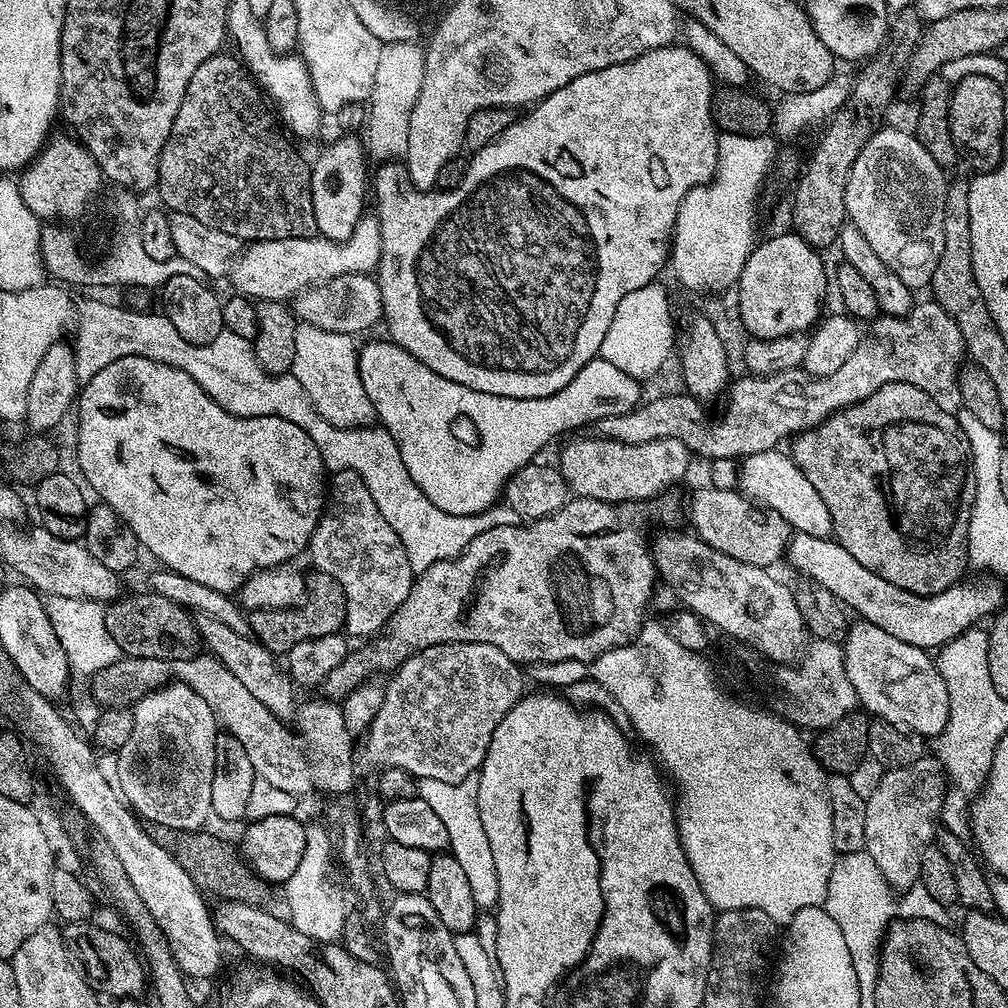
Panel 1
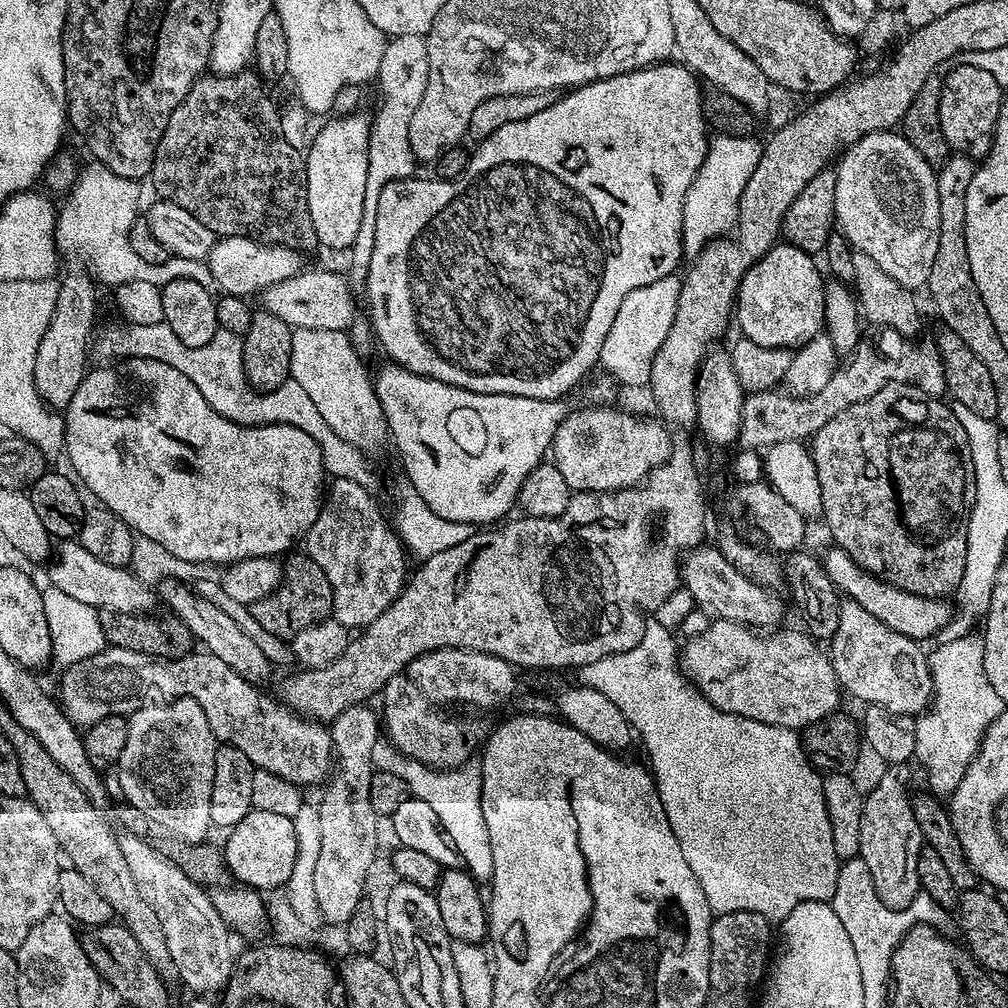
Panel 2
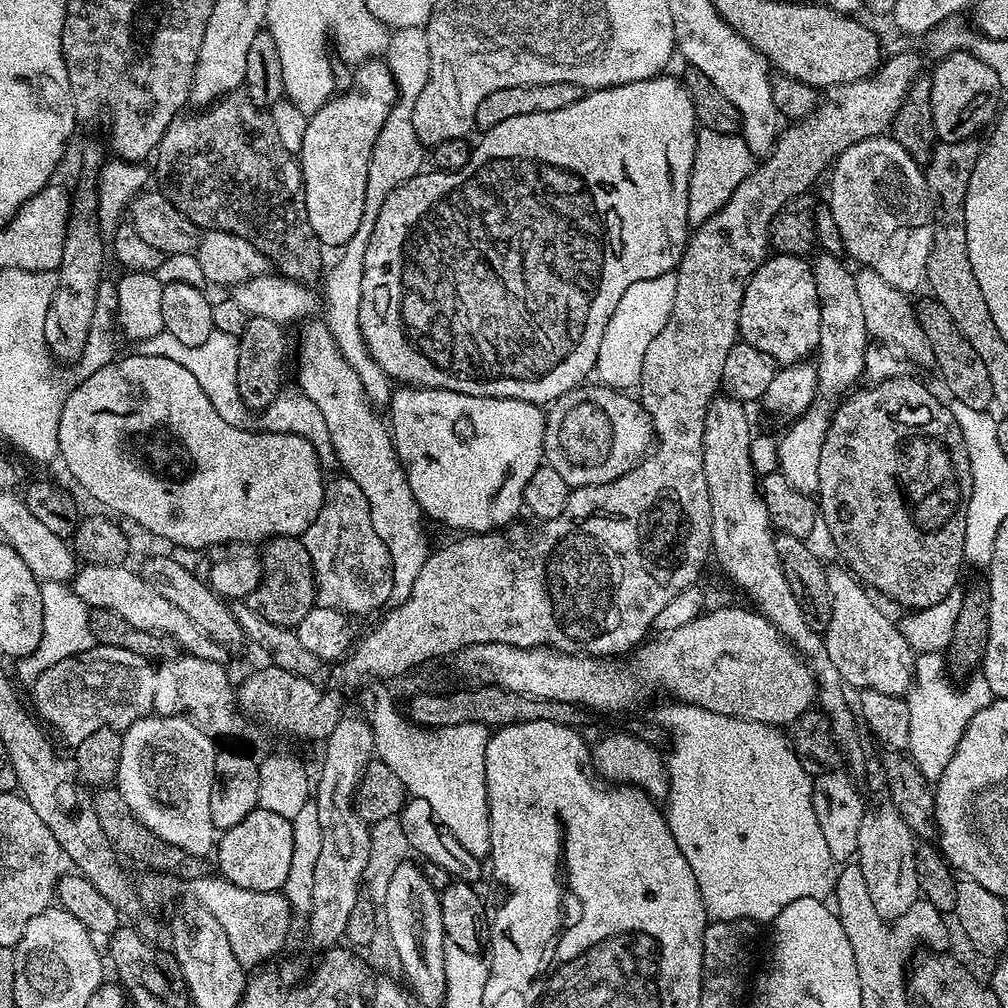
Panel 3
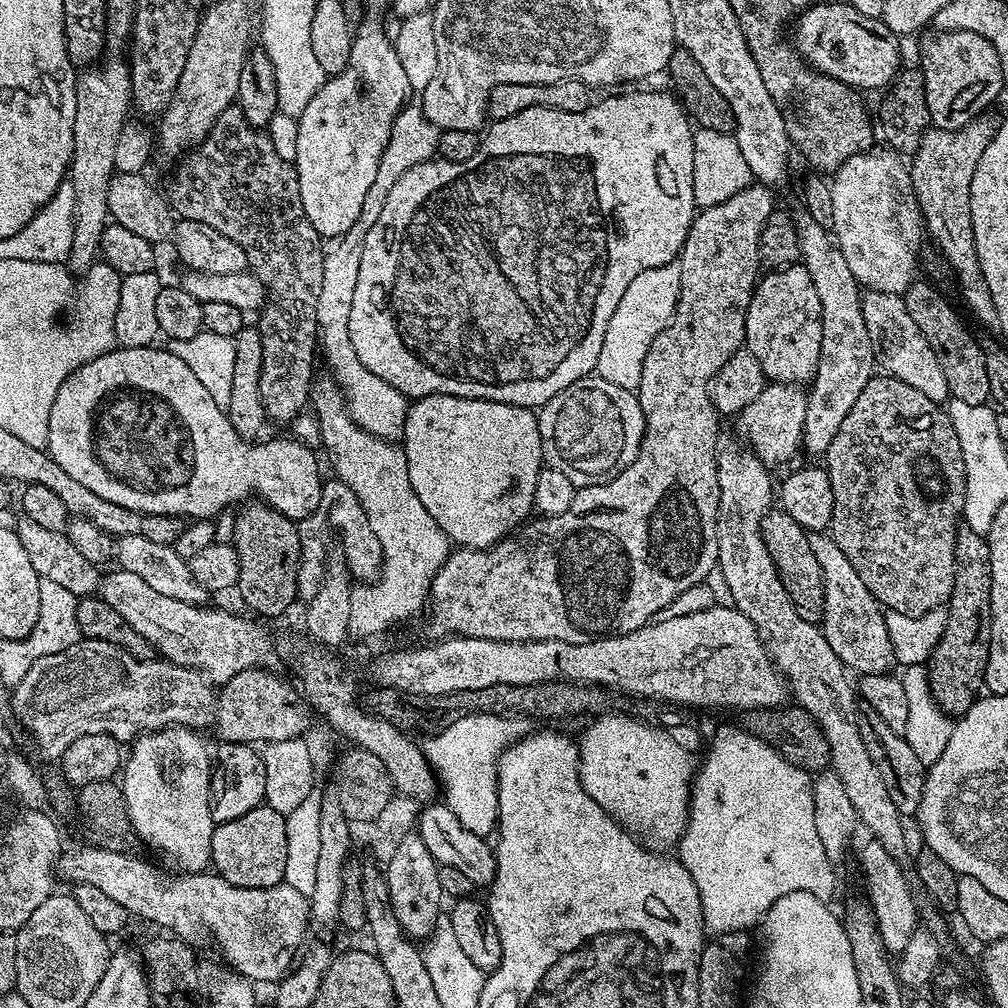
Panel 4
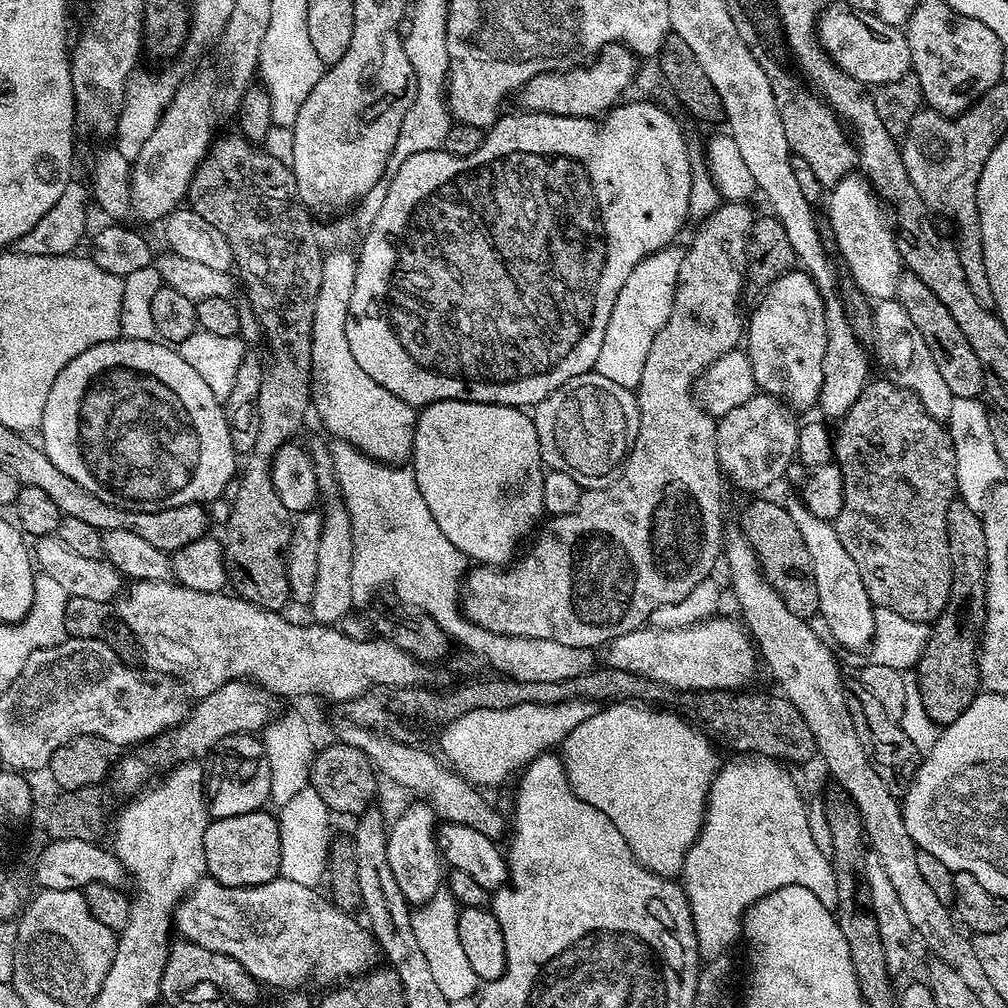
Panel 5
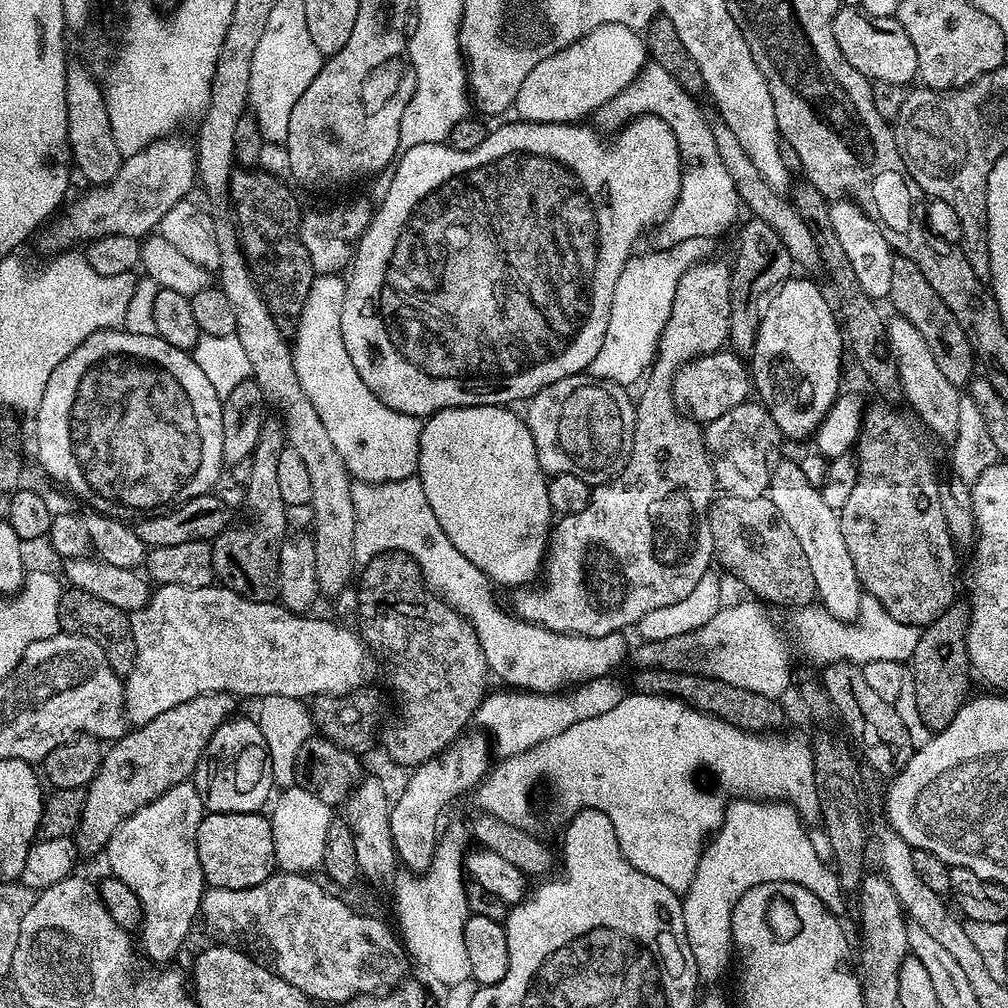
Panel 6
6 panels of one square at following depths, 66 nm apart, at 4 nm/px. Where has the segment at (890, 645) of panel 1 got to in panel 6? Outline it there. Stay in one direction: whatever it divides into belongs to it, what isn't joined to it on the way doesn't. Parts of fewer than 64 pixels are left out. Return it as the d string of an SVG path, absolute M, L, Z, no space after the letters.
M792 460L775 465L766 493L769 500L778 506L778 514L786 518L790 530L798 538L814 574L814 586L819 603L831 615L845 622L852 622L860 615L862 589L858 570L854 570L854 558L846 550L846 538L842 538L842 526L838 512L826 504L821 489L808 481L808 476Z

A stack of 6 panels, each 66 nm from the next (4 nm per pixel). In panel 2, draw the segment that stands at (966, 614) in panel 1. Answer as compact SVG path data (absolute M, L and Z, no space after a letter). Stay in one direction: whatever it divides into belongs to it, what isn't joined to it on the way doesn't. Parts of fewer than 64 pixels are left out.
M832 546L829 552L822 556L822 563L830 582L834 582L837 592L847 599L856 600L862 610L870 610L878 622L890 626L898 634L917 642L924 642L927 636L935 637L947 620L953 619L954 612L949 601L935 596L919 596L910 594L898 586L889 584L887 580L868 572L865 568L859 568L846 554L846 550Z

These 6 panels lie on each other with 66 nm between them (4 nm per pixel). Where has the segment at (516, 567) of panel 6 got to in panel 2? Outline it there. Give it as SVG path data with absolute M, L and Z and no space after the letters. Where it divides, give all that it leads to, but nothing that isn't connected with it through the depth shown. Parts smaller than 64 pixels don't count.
M388 362L385 365L380 373L375 373L374 383L378 394L378 402L382 402L382 410L386 414L391 443L396 443L396 448L400 451L400 460L404 463L404 472L408 475L405 476L407 483L412 484L414 490L418 490L422 502L426 502L426 506L430 506L430 510L434 510L434 514L438 514L438 518L446 518L450 522L462 522L473 526L492 526L503 521L509 515L507 512L511 508L515 509L517 507L522 482L526 482L526 474L530 474L530 470L538 467L545 457L549 455L554 434L558 430L560 423L568 417L570 405L567 403L569 401L564 398L559 400L539 400L538 398L522 398L510 394L478 394L458 386L443 384L434 378L419 376L410 370L406 370L401 364Z

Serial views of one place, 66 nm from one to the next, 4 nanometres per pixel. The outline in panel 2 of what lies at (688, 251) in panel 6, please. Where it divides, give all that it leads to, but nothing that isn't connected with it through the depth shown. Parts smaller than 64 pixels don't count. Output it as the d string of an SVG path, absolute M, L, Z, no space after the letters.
M673 274L658 278L658 282L650 282L650 286L638 286L622 298L610 334L606 334L606 342L602 342L599 362L599 367L605 368L609 372L605 373L617 385L629 384L632 388L647 385L654 354L658 354L662 342L666 342L666 334L670 334L681 283L681 277Z

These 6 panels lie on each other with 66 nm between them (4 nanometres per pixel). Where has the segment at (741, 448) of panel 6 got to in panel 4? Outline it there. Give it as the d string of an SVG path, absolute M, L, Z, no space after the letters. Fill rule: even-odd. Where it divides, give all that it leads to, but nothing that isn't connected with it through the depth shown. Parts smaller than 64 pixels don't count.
M779 382L765 383L762 394L738 414L743 443L766 466L784 464L802 448L808 392L803 387ZM744 435L744 436L743 436Z

